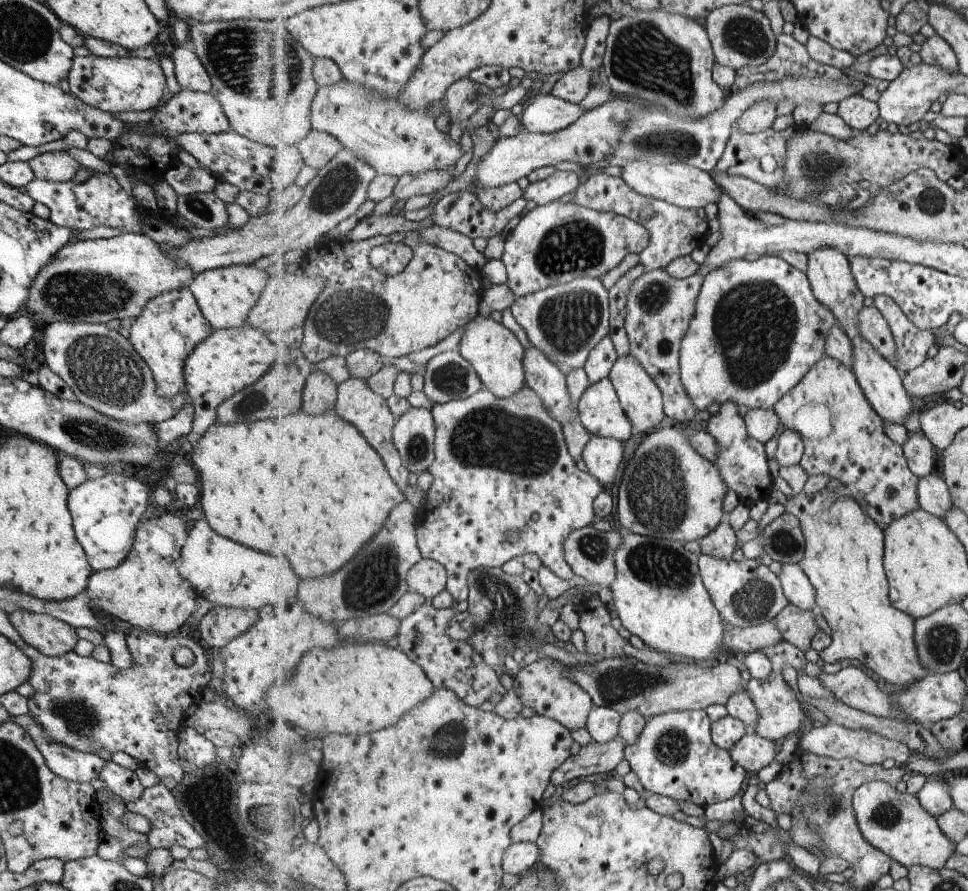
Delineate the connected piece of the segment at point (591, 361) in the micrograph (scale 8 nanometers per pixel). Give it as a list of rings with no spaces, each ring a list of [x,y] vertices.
[[[607,334],[595,346],[585,364],[584,368],[589,376],[589,381],[593,384],[610,377],[611,370],[618,358],[618,350],[615,349],[613,338],[611,338],[611,334]]]

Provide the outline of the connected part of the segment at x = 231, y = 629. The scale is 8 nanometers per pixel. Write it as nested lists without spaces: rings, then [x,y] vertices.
[[[217,606],[211,608],[199,620],[198,634],[207,646],[221,649],[233,638],[249,630],[255,624],[255,620],[257,611]]]

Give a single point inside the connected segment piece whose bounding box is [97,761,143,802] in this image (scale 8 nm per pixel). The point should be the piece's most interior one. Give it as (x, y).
(122, 782)

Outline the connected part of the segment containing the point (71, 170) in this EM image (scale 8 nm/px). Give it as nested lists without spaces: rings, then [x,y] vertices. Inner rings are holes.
[[[66,151],[44,152],[27,160],[34,178],[49,182],[68,182],[80,169],[85,158],[73,159]]]

